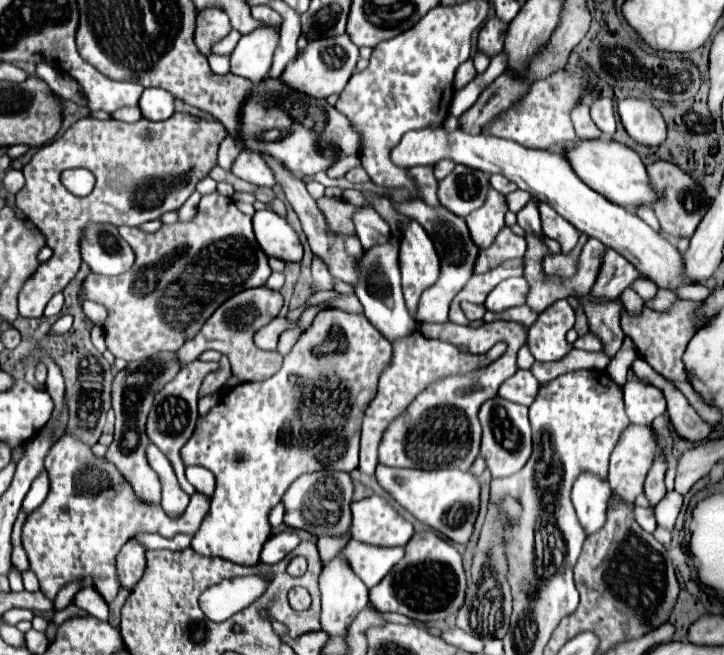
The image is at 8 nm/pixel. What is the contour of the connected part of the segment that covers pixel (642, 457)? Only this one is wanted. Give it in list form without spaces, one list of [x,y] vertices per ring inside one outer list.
[[[628,425],[610,457],[608,483],[612,493],[628,503],[634,503],[644,491],[644,479],[652,465],[654,453],[656,443],[652,429],[646,425]]]

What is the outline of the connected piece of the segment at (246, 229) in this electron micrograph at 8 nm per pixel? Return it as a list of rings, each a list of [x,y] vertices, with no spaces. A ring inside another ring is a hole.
[[[220,193],[204,195],[200,199],[198,213],[188,223],[162,223],[162,227],[156,233],[144,233],[132,227],[118,228],[119,235],[134,249],[134,265],[118,277],[90,273],[84,281],[84,289],[86,299],[106,307],[106,347],[114,357],[120,357],[124,361],[142,361],[162,351],[178,351],[188,339],[192,339],[202,329],[202,325],[214,313],[214,309],[218,309],[226,299],[244,289],[262,287],[272,273],[268,267],[268,257],[264,255],[254,237],[252,219],[238,211],[232,199]],[[212,243],[214,281],[210,277],[208,253],[208,247]],[[196,255],[198,287],[182,287],[186,285],[186,275],[190,275],[190,269],[196,265]]]

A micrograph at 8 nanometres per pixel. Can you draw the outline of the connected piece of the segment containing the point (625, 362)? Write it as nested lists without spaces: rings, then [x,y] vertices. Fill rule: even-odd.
[[[626,339],[624,345],[622,345],[622,349],[616,353],[616,357],[614,357],[614,359],[610,361],[610,365],[608,365],[608,373],[610,373],[612,381],[614,381],[618,387],[622,387],[622,385],[626,383],[628,369],[630,369],[630,365],[632,365],[632,361],[634,361],[636,357],[638,357],[636,347],[632,345],[630,339]]]

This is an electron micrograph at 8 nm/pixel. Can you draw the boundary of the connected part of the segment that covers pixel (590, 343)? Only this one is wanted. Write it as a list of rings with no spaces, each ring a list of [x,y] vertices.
[[[592,333],[579,337],[574,341],[574,348],[584,349],[584,351],[602,351],[602,345],[600,345],[600,339],[594,337]]]

